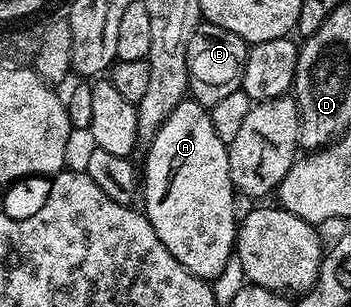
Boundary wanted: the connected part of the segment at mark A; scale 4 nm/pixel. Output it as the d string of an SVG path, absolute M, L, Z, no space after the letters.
M184 100L172 110L172 116L160 124L156 136L148 143L146 174L144 170L144 213L152 224L156 236L184 264L188 272L198 278L213 280L224 271L225 265L236 250L236 221L232 216L232 198L235 192L228 168L230 155L227 143L216 136L207 107L201 101Z

